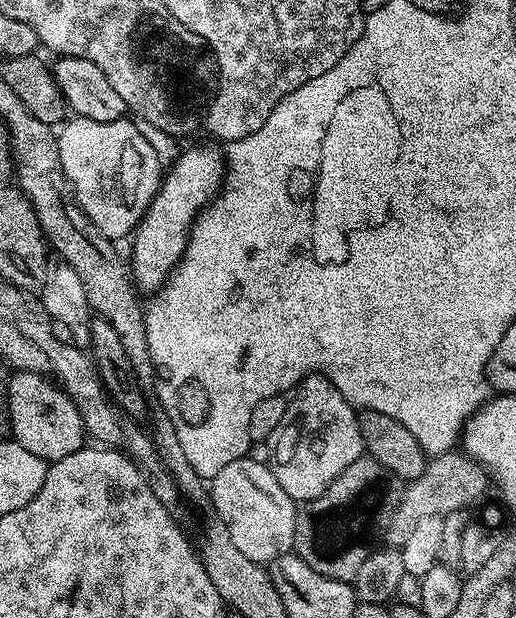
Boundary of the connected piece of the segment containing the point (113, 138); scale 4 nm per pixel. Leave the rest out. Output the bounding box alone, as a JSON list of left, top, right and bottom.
[57,117,161,241]

